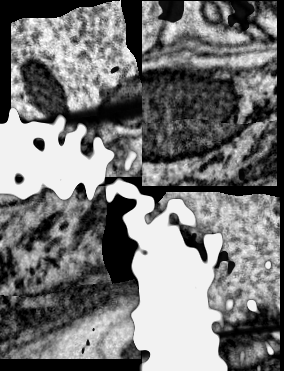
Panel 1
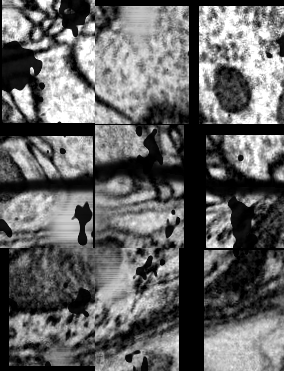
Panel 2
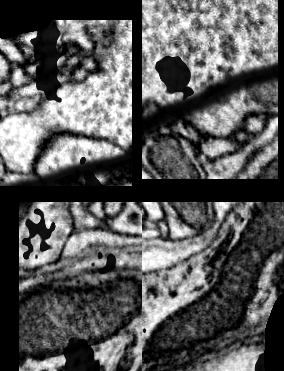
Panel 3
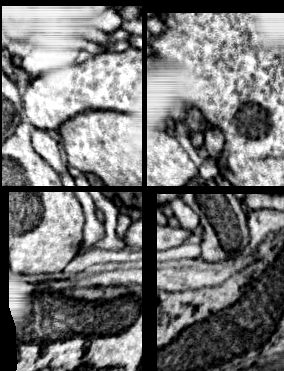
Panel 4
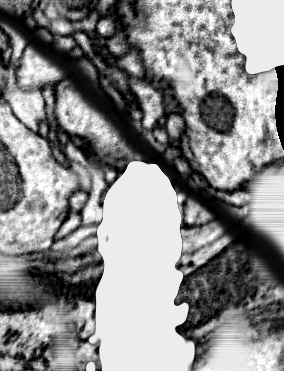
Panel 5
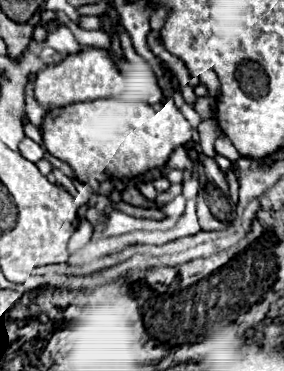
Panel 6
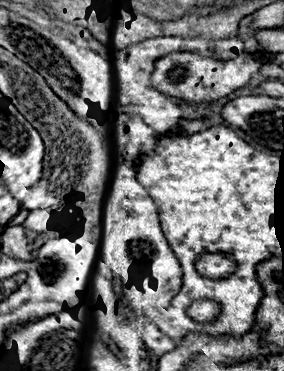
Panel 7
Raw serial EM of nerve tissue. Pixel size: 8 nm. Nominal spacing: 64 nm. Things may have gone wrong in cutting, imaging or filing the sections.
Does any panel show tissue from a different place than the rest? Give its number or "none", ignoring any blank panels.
7

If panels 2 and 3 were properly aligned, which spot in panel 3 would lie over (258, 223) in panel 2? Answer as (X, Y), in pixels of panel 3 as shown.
(236, 250)

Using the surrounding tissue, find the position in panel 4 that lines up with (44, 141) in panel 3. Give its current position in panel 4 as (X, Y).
(74, 101)

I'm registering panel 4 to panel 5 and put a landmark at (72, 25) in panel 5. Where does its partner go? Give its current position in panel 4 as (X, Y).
(117, 21)

